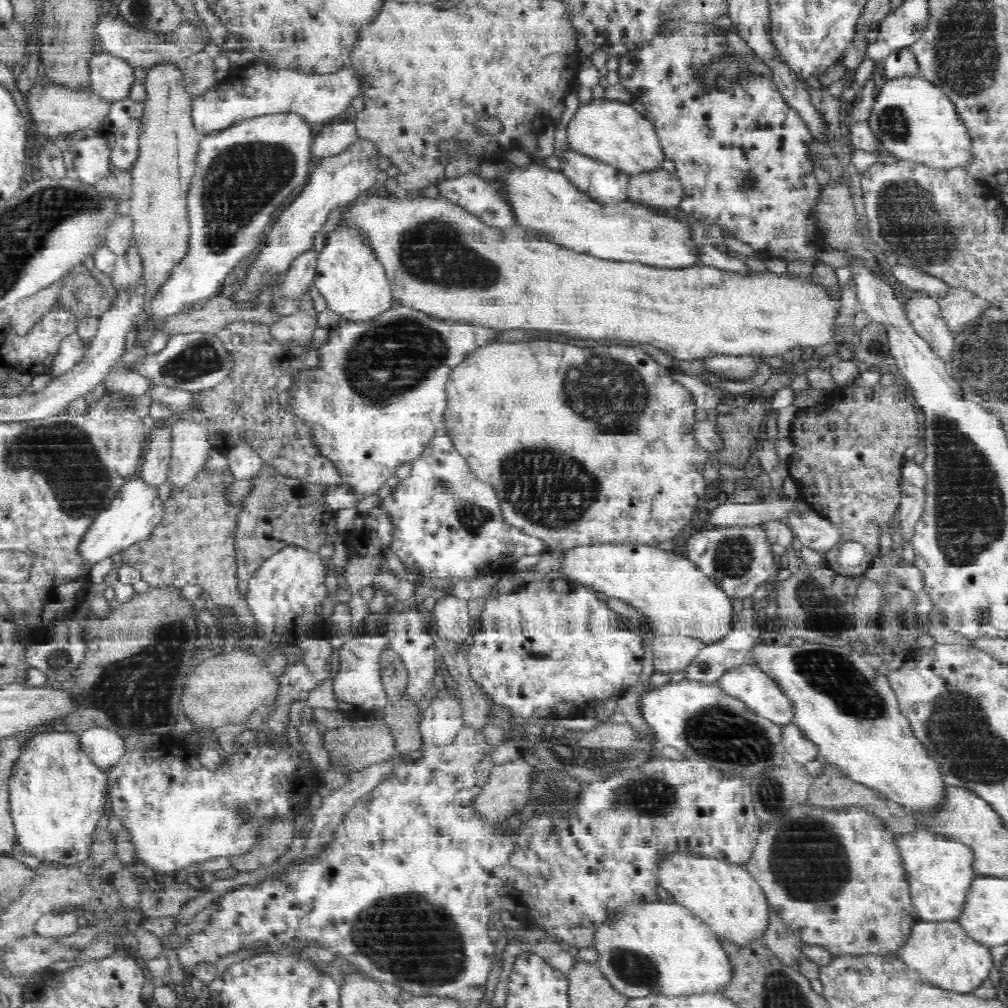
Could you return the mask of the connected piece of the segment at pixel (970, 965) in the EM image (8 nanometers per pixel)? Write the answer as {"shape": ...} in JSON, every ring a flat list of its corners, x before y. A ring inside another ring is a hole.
{"shape":[[921,921,920,924,916,924,916,927,914,927,910,938,902,947,902,950,896,951,894,954,902,958,914,970,917,970,920,974,919,977,924,982,954,992,973,992,975,988,978,988,989,978,993,967,993,956,990,946,986,946,968,936,966,929,957,921,948,921,946,923]]}

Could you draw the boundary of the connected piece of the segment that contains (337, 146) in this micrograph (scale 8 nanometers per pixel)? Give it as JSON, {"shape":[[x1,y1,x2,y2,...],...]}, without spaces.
{"shape":[[353,122,327,123,324,128,313,137,311,155,314,157,335,156,340,151,354,144,359,138,357,128]]}

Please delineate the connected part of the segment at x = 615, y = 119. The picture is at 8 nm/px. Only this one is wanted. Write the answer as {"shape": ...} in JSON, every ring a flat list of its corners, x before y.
{"shape":[[593,99,581,105,567,124,567,142,573,151,610,164,628,176,638,176,663,169,662,165,667,160,655,124,644,114,635,110,630,103,610,99]]}

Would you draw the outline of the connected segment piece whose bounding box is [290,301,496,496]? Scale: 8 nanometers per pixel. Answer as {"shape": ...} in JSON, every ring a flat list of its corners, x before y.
{"shape":[[395,301,390,310,380,314,375,319,366,322,348,321,347,324,344,323,344,326,339,325,339,327,330,330,328,342,317,351,308,351,291,359,290,372,292,372,293,377,293,387,290,390,293,393,291,412,295,412,311,426,314,440,320,445,320,451,336,465,343,479,354,486,358,494,362,496,376,494,380,487,385,484,385,481,395,474,396,467,414,460,418,454,424,451,424,448,427,448,430,438,436,432,436,427,443,424,443,414,447,407,448,398,447,384,452,368,456,364,460,364,470,352,474,352,480,346,491,342,495,333,495,331,476,325,440,321]]}

